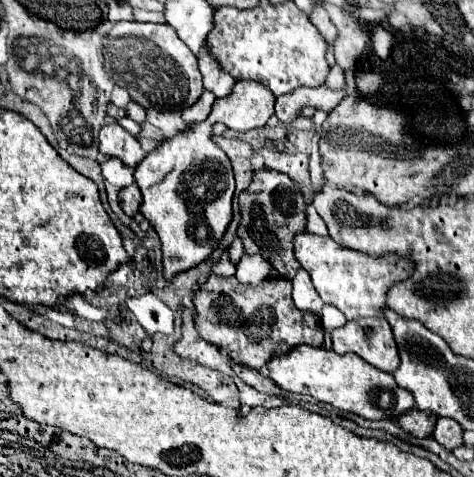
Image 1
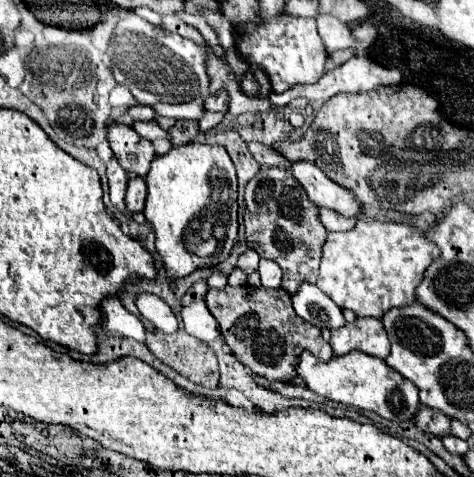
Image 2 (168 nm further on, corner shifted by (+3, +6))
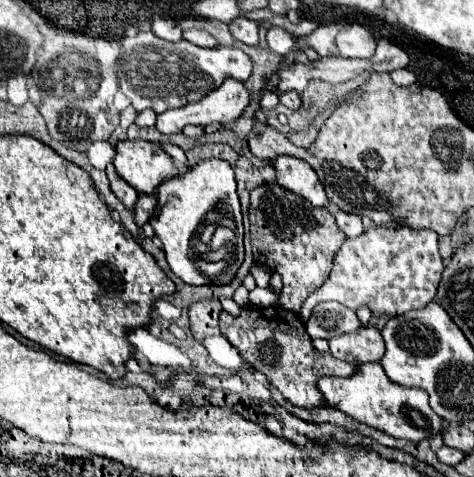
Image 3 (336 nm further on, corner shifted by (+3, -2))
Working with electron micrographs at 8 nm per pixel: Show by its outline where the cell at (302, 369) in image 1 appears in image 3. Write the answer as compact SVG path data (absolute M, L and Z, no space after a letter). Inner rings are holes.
M380 362L360 366L360 372L350 378L334 378L324 376L318 380L318 388L324 394L328 406L338 408L352 416L354 420L376 428L392 438L406 438L412 442L430 440L432 436L440 436L444 432L444 420L436 416L428 404L428 394L422 388L404 388L400 384L392 384Z

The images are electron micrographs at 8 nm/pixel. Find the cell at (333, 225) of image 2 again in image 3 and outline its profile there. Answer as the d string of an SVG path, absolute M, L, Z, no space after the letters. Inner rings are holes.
M336 212L336 224L348 238L356 238L362 234L362 218L356 214Z

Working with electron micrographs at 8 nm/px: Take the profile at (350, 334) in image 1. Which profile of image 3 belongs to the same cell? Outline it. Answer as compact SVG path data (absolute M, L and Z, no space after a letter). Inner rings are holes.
M364 326L352 334L342 334L330 340L330 352L338 360L352 364L378 362L384 356L384 340L372 326Z

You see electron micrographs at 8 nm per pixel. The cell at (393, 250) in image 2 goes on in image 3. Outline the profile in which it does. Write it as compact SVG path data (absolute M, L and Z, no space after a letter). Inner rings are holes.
M408 226L370 228L358 238L344 242L334 258L330 278L320 286L320 290L308 296L298 314L302 322L306 322L312 314L312 308L326 300L336 300L352 310L366 304L374 316L398 316L410 310L426 308L436 296L442 272L444 264L438 252L436 232L414 230Z

